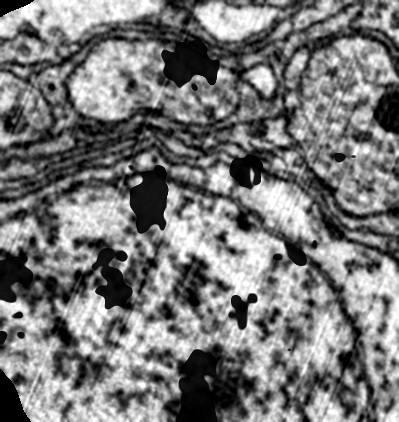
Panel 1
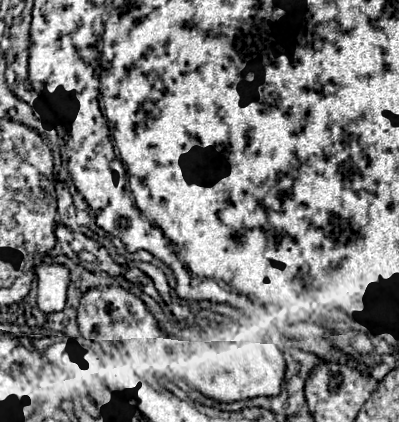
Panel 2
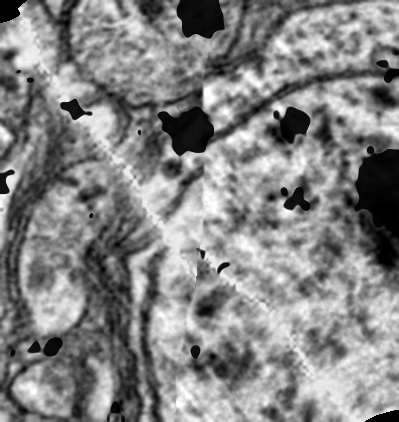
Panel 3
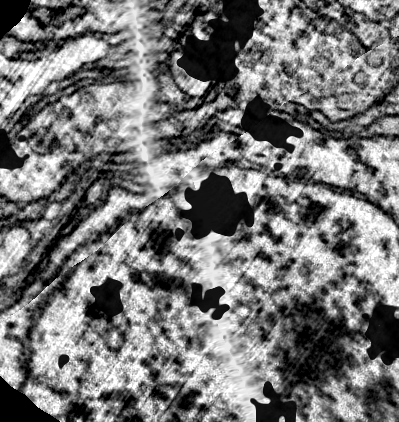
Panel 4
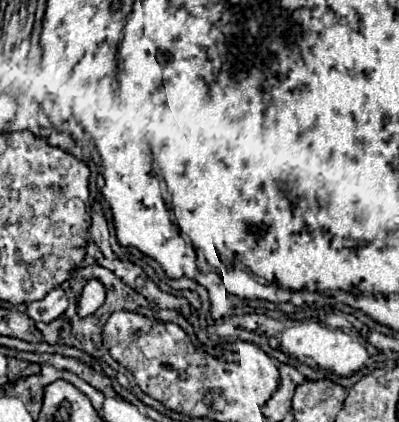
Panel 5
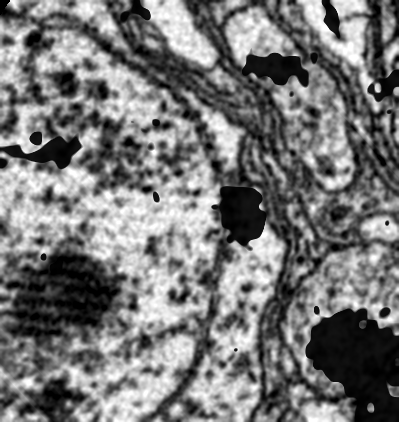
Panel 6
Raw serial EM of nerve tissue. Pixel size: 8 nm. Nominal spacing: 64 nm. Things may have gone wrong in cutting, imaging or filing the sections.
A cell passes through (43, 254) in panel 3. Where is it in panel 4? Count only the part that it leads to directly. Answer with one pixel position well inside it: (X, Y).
(111, 118)

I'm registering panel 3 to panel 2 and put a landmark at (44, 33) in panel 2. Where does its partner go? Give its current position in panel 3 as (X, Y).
(338, 19)

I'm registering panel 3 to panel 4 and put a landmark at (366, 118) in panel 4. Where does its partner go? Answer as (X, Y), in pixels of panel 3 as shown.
(245, 27)

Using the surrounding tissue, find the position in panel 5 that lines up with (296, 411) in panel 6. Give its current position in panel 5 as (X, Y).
(24, 107)

